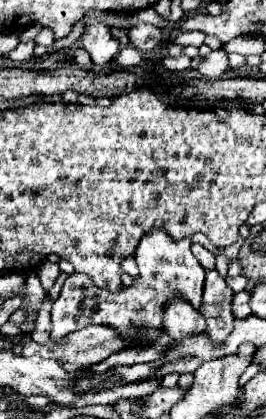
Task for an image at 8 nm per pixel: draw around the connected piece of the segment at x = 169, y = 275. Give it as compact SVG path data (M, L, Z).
M152 228L152 232L140 240L134 254L140 274L132 286L122 286L120 292L98 288L86 274L70 274L52 306L52 340L60 340L68 332L90 324L112 324L124 340L134 340L134 344L154 342L162 328L162 306L170 296L182 296L194 308L200 308L204 268L200 268L200 262L192 256L190 244L190 238L174 240L164 228Z

